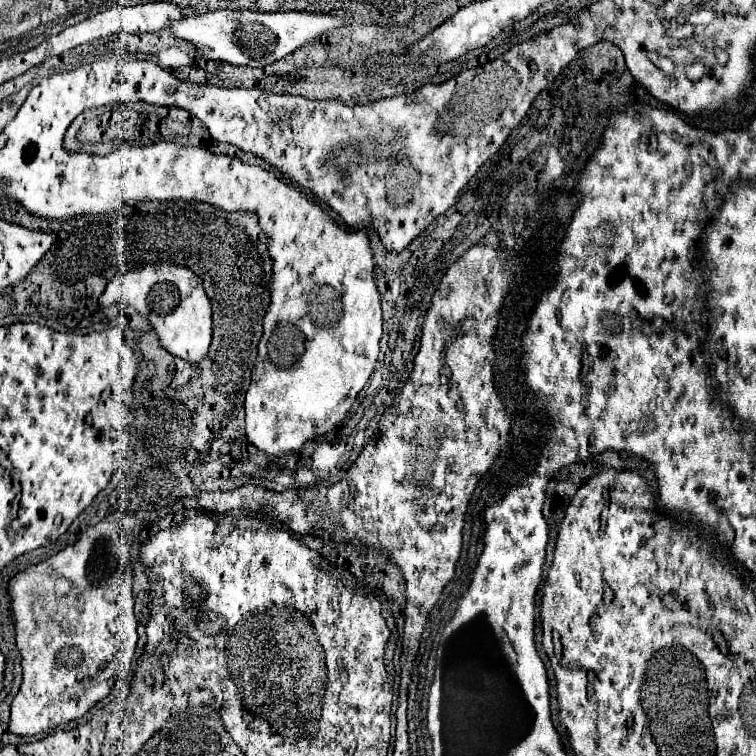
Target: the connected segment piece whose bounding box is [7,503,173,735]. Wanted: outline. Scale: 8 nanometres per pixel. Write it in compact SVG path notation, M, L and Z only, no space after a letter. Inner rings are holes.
M173 503L157 515L151 511L151 517L145 513L141 517L127 515L123 519L107 515L97 525L89 527L81 539L51 559L45 559L37 565L31 565L17 573L9 585L7 595L11 603L11 621L15 631L15 645L21 655L23 683L19 693L11 701L11 719L9 731L15 735L39 735L53 725L61 725L83 717L97 701L107 697L117 680L126 680L131 671L131 662L137 645L137 621L133 615L133 573L131 573L131 553L129 545L123 541L125 531L143 531L151 523L163 519L173 511Z

